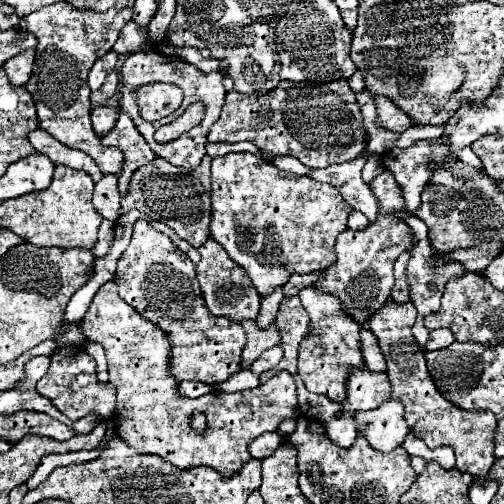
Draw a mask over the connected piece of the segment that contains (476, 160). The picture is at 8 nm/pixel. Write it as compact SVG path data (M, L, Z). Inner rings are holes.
M464 148L464 150L460 152L460 160L462 160L462 162L466 162L468 166L472 166L472 168L480 168L480 170L484 170L480 156L478 156L472 148Z

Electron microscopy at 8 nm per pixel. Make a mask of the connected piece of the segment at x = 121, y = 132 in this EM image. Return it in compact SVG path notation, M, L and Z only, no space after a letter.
M120 110L116 128L112 128L112 132L108 132L106 136L100 138L102 144L116 146L118 150L122 150L124 168L122 168L120 176L126 176L126 178L130 178L132 172L136 168L140 168L142 164L148 164L154 160L154 152L148 148L148 142L144 140L144 136L138 134L138 130L134 126L136 126L134 120L124 110Z

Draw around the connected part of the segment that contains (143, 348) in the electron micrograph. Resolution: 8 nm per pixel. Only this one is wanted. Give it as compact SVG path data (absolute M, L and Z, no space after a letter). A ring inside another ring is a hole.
M114 280L106 282L94 296L88 316L82 320L86 340L102 344L108 358L110 382L116 388L116 434L136 452L156 454L168 460L176 468L210 466L224 478L234 476L248 460L248 444L266 432L278 428L282 420L294 420L296 408L296 384L288 372L278 372L266 384L254 390L242 390L234 394L212 392L200 398L186 398L178 392L178 380L168 368L168 336L156 328L150 320L144 320L126 304L118 292ZM194 412L202 412L208 418L204 432L196 432L190 426Z

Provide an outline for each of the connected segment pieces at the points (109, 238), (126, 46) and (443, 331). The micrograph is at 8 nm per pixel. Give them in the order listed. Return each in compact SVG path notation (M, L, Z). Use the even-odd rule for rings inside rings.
M104 219L98 231L96 246L92 248L94 256L102 256L108 252L114 240L114 222Z
M132 20L122 28L122 34L112 50L118 54L132 54L144 50L146 44L148 44L148 28L142 28Z
M436 328L436 330L430 332L426 350L440 350L440 348L446 348L448 344L452 344L452 342L454 342L454 336L452 336L452 332L448 332L448 328Z

